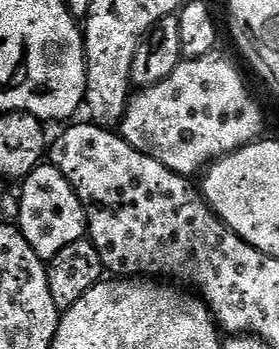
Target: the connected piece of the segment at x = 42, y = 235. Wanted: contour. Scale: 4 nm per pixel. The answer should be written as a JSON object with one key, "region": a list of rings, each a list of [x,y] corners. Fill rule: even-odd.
{"region":[[[48,161],[43,162],[32,174],[21,180],[20,187],[22,196],[18,199],[16,226],[43,261],[56,257],[64,245],[72,245],[72,241],[80,241],[87,234],[86,211],[60,169]]]}

